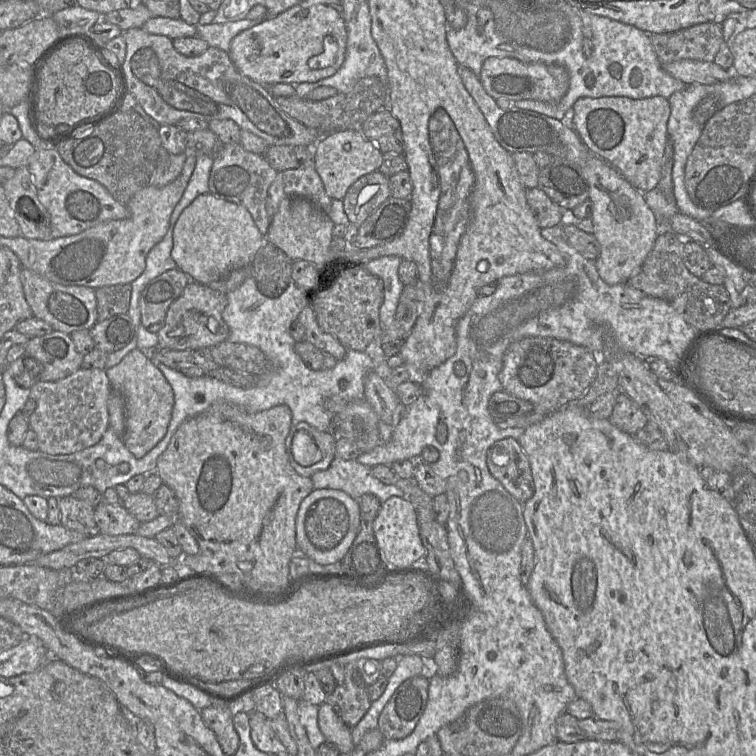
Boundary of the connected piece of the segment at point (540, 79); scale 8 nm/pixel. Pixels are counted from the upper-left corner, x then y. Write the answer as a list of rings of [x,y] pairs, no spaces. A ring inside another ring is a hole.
[[[489,57],[482,65],[479,80],[485,91],[494,99],[537,100],[558,103],[569,88],[569,73],[559,65],[523,63],[513,58]]]

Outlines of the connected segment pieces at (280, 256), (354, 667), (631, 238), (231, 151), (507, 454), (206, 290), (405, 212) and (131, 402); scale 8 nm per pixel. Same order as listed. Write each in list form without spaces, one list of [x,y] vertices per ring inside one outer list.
[[[265,242],[250,264],[251,276],[263,295],[276,298],[293,281],[292,264],[293,261],[283,251]]]
[[[371,658],[347,663],[344,666],[344,683],[326,694],[324,703],[331,705],[349,728],[356,726],[369,710],[368,687],[379,677],[381,666],[381,661]]]
[[[592,156],[582,166],[582,171],[589,186],[589,200],[592,203],[592,234],[600,244],[600,253],[595,260],[597,271],[609,285],[626,282],[642,267],[660,234],[660,227],[644,194],[605,160]]]
[[[227,144],[213,160],[208,181],[209,193],[245,207],[259,232],[265,236],[271,221],[266,208],[268,189],[277,174],[263,155],[246,151],[241,144]]]
[[[504,438],[487,452],[487,467],[491,475],[520,503],[534,494],[534,482],[529,460],[518,440]]]
[[[190,280],[180,296],[168,308],[164,325],[157,332],[157,349],[213,348],[224,342],[229,335],[229,327],[222,318],[222,312],[227,303],[227,294]]]
[[[389,197],[358,227],[351,246],[369,249],[398,238],[407,225],[411,208],[409,198]]]
[[[134,349],[119,363],[106,369],[111,390],[122,395],[125,402],[125,431],[122,440],[135,458],[142,458],[166,434],[171,419],[174,396],[173,391],[146,351]]]

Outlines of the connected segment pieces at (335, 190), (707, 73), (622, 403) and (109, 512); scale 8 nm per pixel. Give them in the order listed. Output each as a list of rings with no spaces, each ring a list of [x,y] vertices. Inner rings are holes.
[[[346,129],[325,134],[313,147],[315,169],[325,192],[331,199],[342,200],[350,186],[359,178],[379,169],[382,153],[359,129]]]
[[[689,59],[662,63],[662,68],[685,84],[715,84],[728,81],[736,76],[732,68],[724,69],[716,65],[715,62]]]
[[[622,391],[619,392],[608,419],[614,426],[631,435],[648,422],[647,416],[638,404]]]
[[[122,502],[100,503],[94,510],[94,519],[99,533],[112,536],[136,534],[141,524],[127,511]]]

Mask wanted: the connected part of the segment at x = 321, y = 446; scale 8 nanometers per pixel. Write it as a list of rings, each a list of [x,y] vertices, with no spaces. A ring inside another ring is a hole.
[[[300,422],[296,426],[290,428],[290,432],[286,438],[286,453],[289,463],[294,470],[301,476],[312,477],[315,472],[326,470],[335,458],[335,444],[337,436],[332,431],[320,431],[312,427],[306,422]],[[296,431],[305,431],[313,440],[317,450],[320,451],[320,460],[308,466],[298,464],[291,453],[292,437]]]

